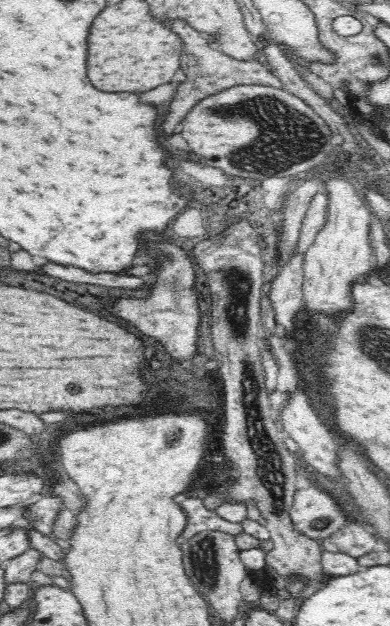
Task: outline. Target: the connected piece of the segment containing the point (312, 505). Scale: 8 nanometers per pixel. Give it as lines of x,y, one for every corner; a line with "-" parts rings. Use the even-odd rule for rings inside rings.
313,485
295,493
289,514
294,528
315,540
327,538
348,525
338,502

